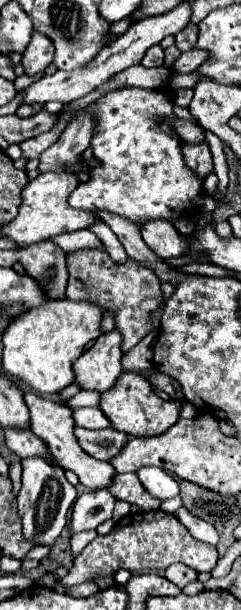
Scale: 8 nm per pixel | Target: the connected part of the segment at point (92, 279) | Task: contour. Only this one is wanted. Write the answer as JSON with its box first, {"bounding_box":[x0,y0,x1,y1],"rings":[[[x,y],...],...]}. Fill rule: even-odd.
{"bounding_box":[50,230,162,352],"rings":[[[90,230],[58,234],[50,240],[62,246],[64,252],[70,252],[68,254],[70,280],[68,280],[66,296],[72,300],[90,300],[90,302],[96,302],[104,310],[114,310],[116,328],[124,336],[122,352],[128,352],[130,348],[134,348],[136,342],[140,342],[148,332],[154,330],[152,312],[160,308],[162,290],[160,290],[160,280],[152,270],[138,266],[134,260],[128,260],[128,264],[120,266],[110,260],[106,250],[90,250],[90,248],[104,248],[100,238]],[[80,248],[88,248],[88,250],[80,250]]]}

